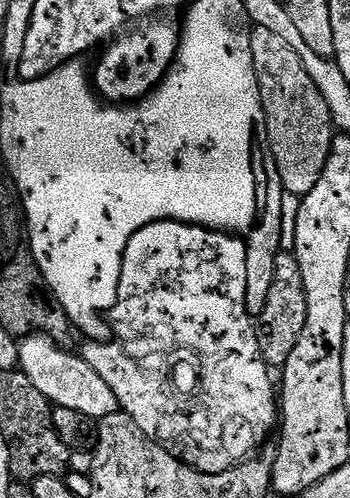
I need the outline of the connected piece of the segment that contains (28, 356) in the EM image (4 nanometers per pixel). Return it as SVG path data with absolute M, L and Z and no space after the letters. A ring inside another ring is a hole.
M31 332L19 342L19 364L22 370L41 396L51 401L52 407L73 408L73 412L85 412L85 416L96 420L120 413L117 396L113 396L113 388L97 376L93 368L78 353L70 354L62 350L62 345L57 344L56 339L42 333Z

